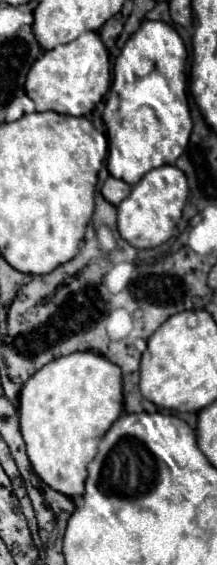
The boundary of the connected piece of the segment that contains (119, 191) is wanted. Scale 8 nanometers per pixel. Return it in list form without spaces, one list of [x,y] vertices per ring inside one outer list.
[[[108,176],[108,180],[102,186],[102,196],[114,206],[118,206],[128,194],[130,194],[130,186],[118,178],[112,178],[112,176]]]

